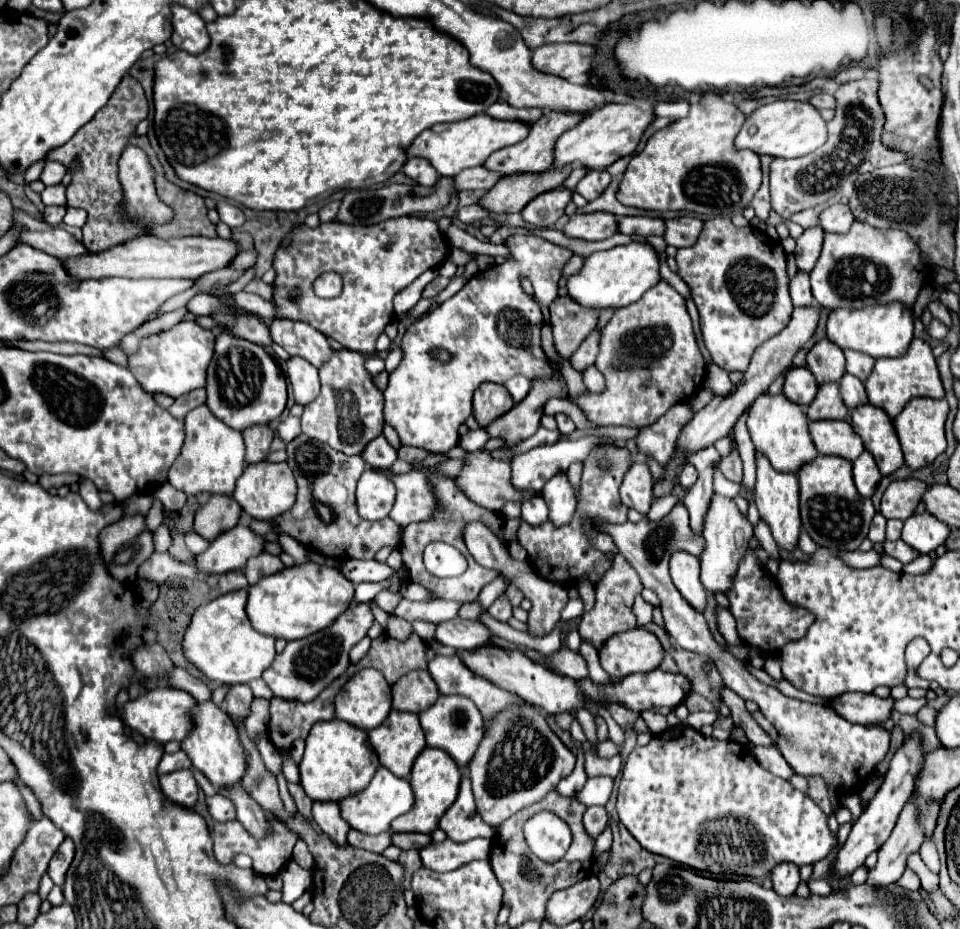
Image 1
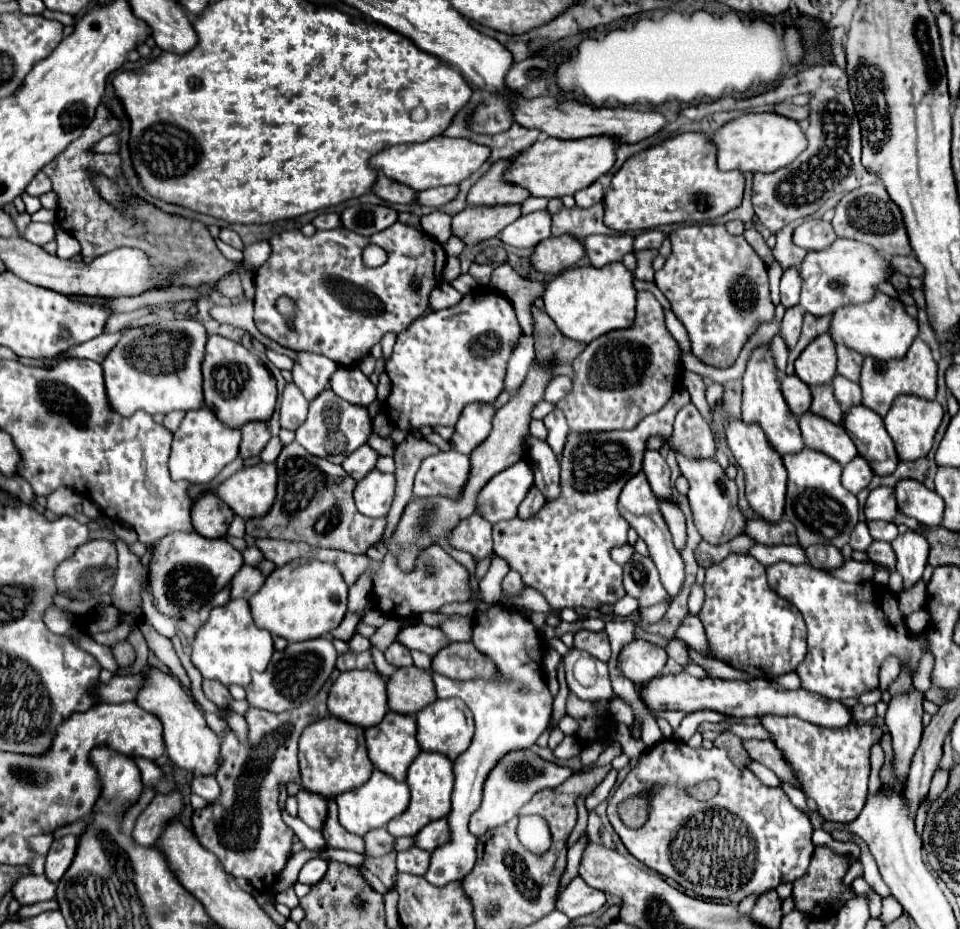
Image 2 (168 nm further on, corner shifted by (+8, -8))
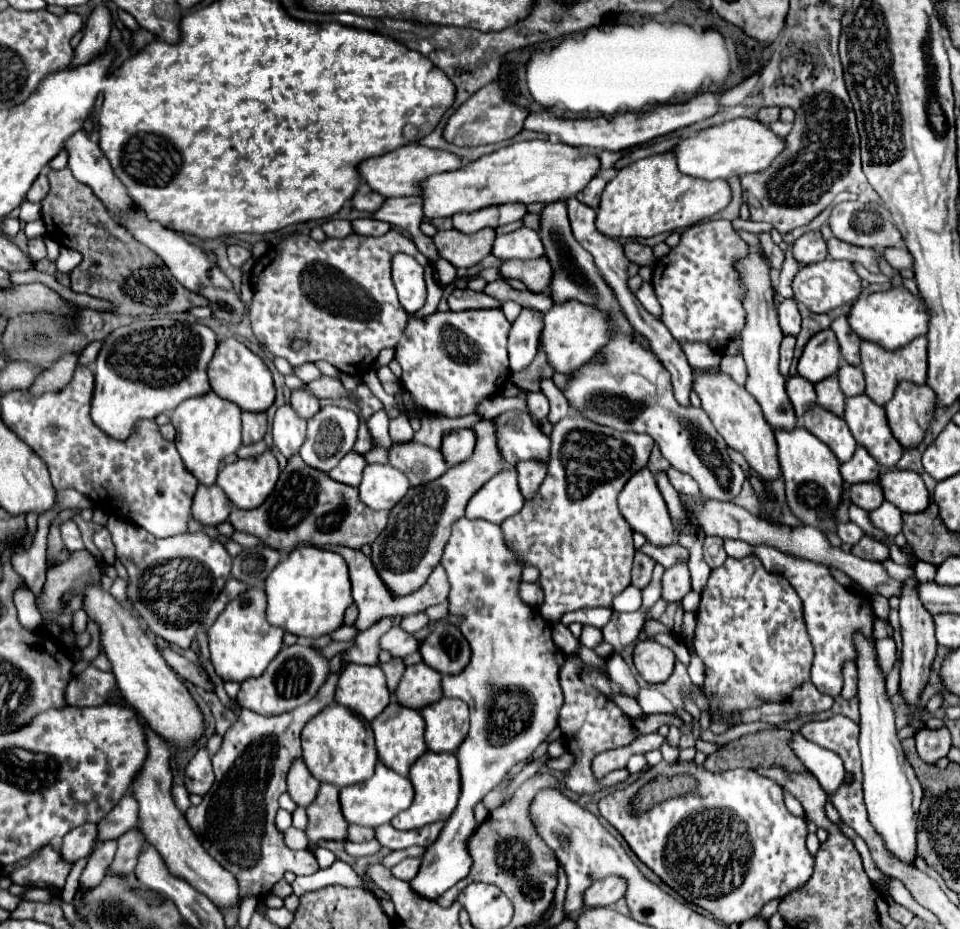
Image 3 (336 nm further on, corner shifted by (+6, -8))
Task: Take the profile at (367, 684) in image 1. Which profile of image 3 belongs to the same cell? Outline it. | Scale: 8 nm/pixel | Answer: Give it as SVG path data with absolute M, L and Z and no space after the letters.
M348 664L336 686L336 704L372 722L390 704L390 690L380 666Z

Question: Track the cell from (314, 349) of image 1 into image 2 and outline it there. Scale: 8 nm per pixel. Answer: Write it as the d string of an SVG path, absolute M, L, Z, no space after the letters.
M300 352L298 362L294 364L294 370L292 370L294 384L300 388L304 398L312 402L320 392L328 388L330 376L336 372L336 368L338 366L326 356Z

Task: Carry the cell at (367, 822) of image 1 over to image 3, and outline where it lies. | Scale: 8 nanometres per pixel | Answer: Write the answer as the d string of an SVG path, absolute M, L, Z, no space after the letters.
M382 762L376 764L376 772L370 780L354 786L346 786L340 790L340 804L342 804L342 814L348 824L358 824L358 826L372 826L378 828L386 822L390 822L396 814L402 810L410 808L414 798L414 788L408 778L398 776L394 770L386 768Z

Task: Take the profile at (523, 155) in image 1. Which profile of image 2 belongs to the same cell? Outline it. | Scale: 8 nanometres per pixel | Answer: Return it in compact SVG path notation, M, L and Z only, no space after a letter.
M498 160L486 170L470 188L466 196L466 206L508 206L508 204L524 204L528 192L524 188L516 188L512 184L504 184L504 170L510 160Z

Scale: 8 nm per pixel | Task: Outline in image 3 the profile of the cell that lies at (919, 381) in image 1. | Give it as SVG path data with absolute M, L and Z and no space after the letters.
M926 336L914 338L910 344L900 348L898 352L886 352L874 342L862 342L862 364L860 364L864 378L866 378L866 396L874 400L878 406L884 406L890 402L898 382L908 380L914 384L926 384L926 372L928 372L928 362L926 362Z

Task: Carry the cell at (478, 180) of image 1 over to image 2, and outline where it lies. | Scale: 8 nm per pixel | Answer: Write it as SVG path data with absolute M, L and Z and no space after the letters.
M438 186L438 188L416 192L416 198L412 204L424 206L424 208L440 208L448 204L456 194L458 194L458 186Z

